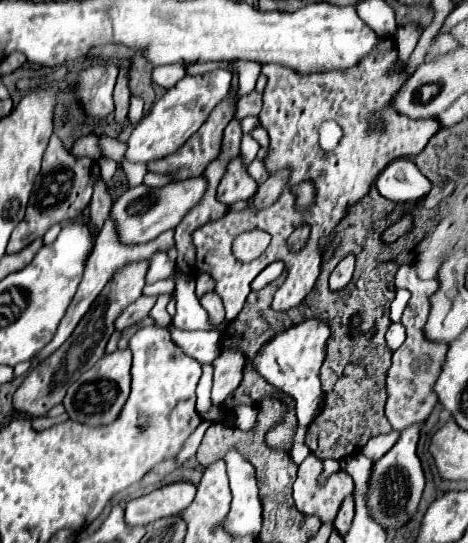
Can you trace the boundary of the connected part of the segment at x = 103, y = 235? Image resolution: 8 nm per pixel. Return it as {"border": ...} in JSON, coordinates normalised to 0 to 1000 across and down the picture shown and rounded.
{"border":[[[229,403],[224,414],[220,414],[220,422],[216,422],[216,429],[212,429],[212,436],[207,436],[207,444],[203,444],[199,466],[194,466],[190,477],[186,477],[173,525],[169,525],[169,532],[165,532],[165,540],[160,540],[160,547],[156,547],[156,554],[152,554],[152,562],[147,562],[147,573],[143,573],[139,584],[130,587],[130,599],[122,602],[122,613],[113,617],[113,628],[105,628],[105,635],[96,635],[100,643],[92,643],[88,650],[79,650],[75,661],[79,661],[79,665],[100,661],[105,654],[113,654],[113,650],[147,624],[147,617],[156,613],[156,606],[165,602],[165,595],[173,591],[173,584],[190,573],[190,565],[194,565],[194,558],[203,554],[203,547],[216,540],[216,532],[229,525],[229,517],[241,510],[241,503],[246,503],[254,492],[263,492],[263,488],[271,488],[271,484],[280,484],[280,481],[323,477],[327,462],[335,462],[335,459],[357,462],[365,451],[370,451],[370,425],[357,425],[357,429],[340,433],[335,440],[327,440],[327,444],[318,444],[318,448],[310,448],[310,451],[259,451],[254,440],[250,440],[250,429],[246,429],[246,411],[241,411],[237,403]]]}

